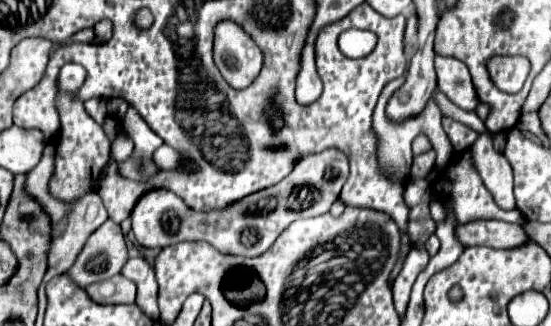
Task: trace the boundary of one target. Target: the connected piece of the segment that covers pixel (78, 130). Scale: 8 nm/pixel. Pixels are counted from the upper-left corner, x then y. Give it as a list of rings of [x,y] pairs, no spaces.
[[[66,64],[60,70],[60,96],[58,96],[58,112],[60,112],[60,140],[56,146],[56,170],[50,180],[50,192],[66,202],[82,196],[84,192],[94,190],[94,182],[98,180],[102,166],[110,156],[110,142],[104,136],[102,128],[86,114],[82,102],[74,100],[74,92],[82,86],[86,78],[86,70],[80,64]]]

